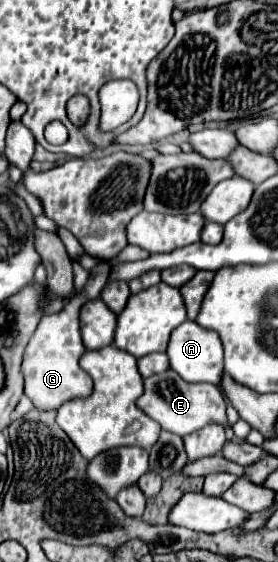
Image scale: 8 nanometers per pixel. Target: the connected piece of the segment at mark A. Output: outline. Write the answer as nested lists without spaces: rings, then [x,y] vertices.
[[[195,321],[181,323],[173,333],[167,347],[167,355],[171,361],[171,369],[177,371],[189,383],[215,383],[221,385],[223,379],[223,343],[219,343],[219,335],[215,331],[199,327]]]

